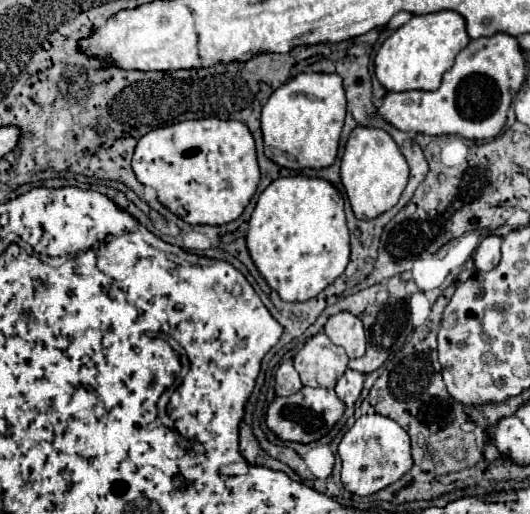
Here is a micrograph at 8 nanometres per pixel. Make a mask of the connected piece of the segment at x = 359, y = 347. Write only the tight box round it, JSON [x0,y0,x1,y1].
[324,312,366,360]

